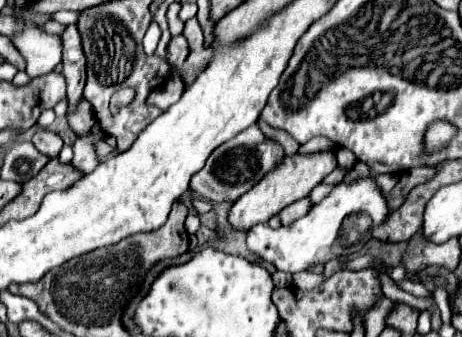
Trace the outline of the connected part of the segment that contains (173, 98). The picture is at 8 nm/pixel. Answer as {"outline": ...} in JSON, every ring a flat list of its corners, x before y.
{"outline":[[176,73,176,77,170,77,170,79,168,79,168,85,162,85,160,89,154,89,154,91,148,95,146,103,148,103,148,105,156,105,156,107,160,107,162,111,166,111,172,103,176,103,176,101,182,97,184,87,186,87,186,85,182,83,180,75]]}

